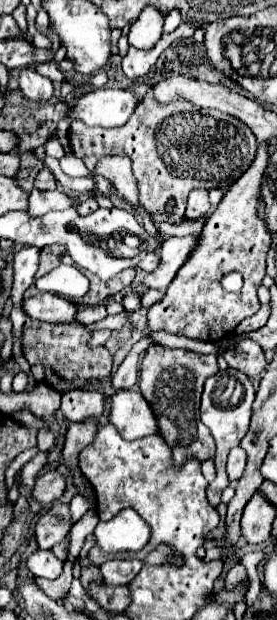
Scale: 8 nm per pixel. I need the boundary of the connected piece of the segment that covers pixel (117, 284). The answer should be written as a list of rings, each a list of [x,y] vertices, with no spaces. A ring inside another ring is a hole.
[[[125,269],[125,271],[121,271],[119,275],[115,275],[115,277],[109,279],[109,281],[101,281],[101,279],[97,279],[95,275],[89,275],[89,273],[85,273],[85,275],[87,275],[87,279],[91,281],[91,289],[89,289],[89,293],[81,299],[81,303],[83,303],[83,305],[99,305],[105,297],[109,297],[109,295],[121,291],[123,287],[131,285],[133,279],[135,279],[135,269]]]

